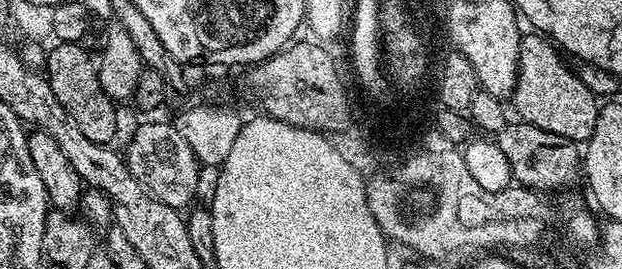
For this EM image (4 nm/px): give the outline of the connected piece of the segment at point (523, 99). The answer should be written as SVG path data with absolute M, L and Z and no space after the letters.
M525 33L520 40L516 87L510 102L520 113L517 114L519 121L534 124L534 128L542 128L548 134L584 144L594 132L598 98L590 92L590 88L586 88L586 84L582 84L582 80L578 80L571 65L563 60L561 51L545 35Z

